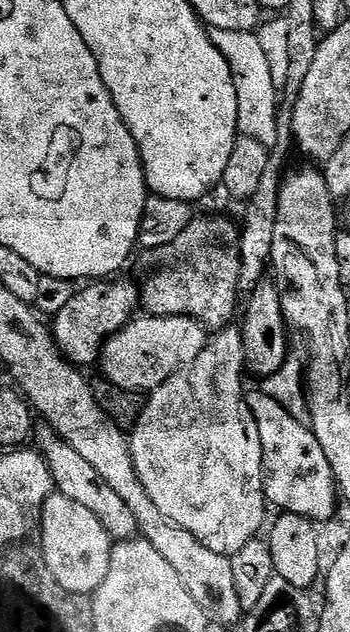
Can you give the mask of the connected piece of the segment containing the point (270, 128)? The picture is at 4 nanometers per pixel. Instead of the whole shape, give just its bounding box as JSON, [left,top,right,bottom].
[210,29,280,150]

